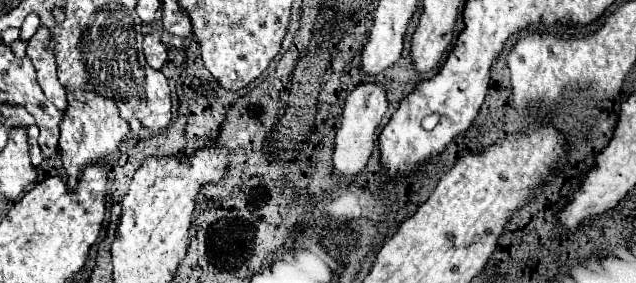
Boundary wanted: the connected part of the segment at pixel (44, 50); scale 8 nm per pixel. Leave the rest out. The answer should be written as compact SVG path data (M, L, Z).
M39 25L37 33L29 39L27 55L31 57L37 69L37 81L45 93L45 97L61 111L69 107L67 89L57 81L57 59L55 59L55 43L53 35L45 25Z

